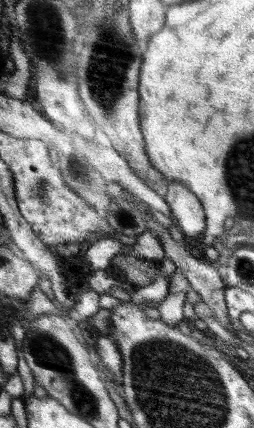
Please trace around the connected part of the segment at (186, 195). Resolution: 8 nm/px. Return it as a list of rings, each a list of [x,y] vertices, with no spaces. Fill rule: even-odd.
[[[170,181],[165,202],[183,235],[198,237],[205,230],[205,211],[199,199],[179,181]]]

